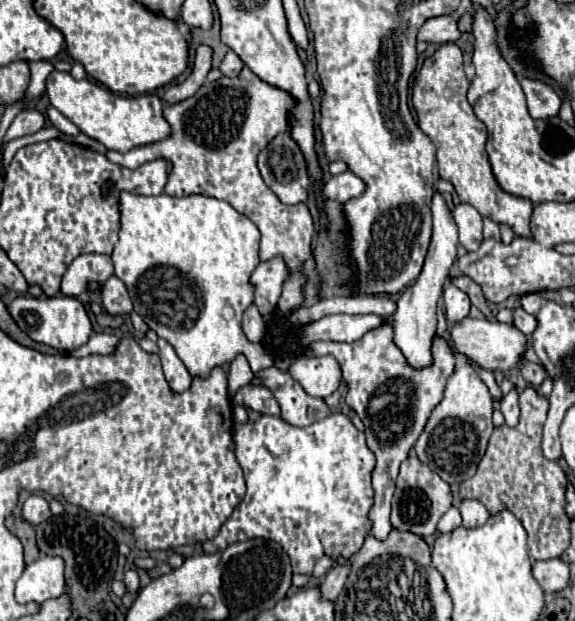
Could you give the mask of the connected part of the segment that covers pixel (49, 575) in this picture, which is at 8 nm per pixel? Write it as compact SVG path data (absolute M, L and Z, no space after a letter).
M44 554L28 564L16 582L16 602L44 602L64 592L64 562L62 558L46 558Z

